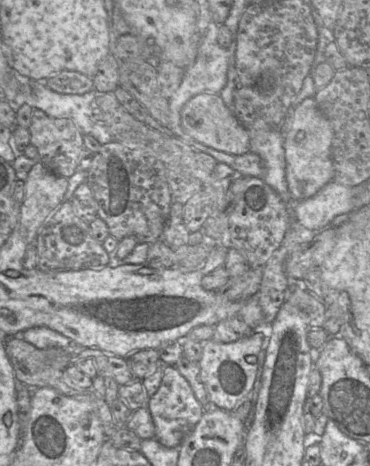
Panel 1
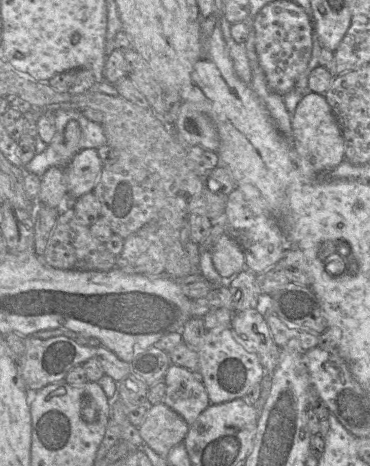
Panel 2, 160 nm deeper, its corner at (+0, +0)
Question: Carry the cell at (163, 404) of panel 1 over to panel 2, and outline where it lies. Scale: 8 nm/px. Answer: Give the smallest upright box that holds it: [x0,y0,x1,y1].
[162,364,210,426]

